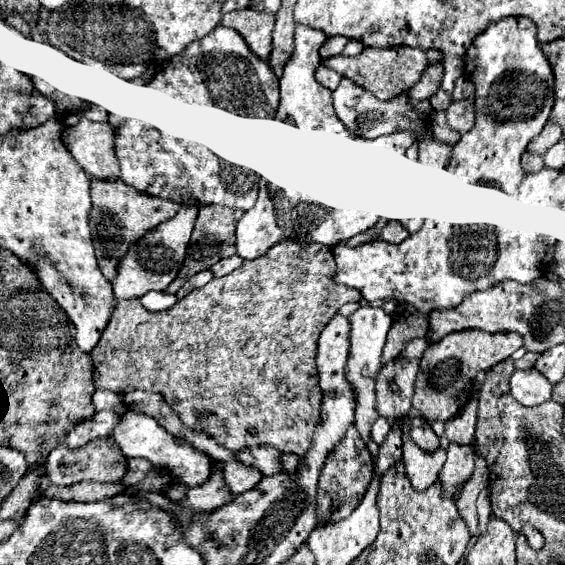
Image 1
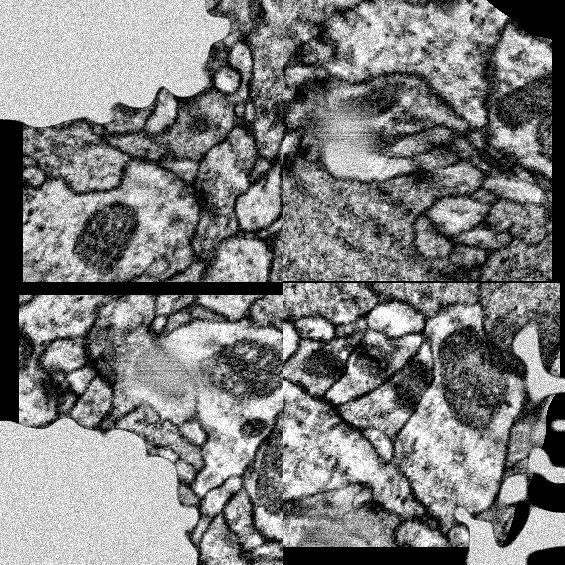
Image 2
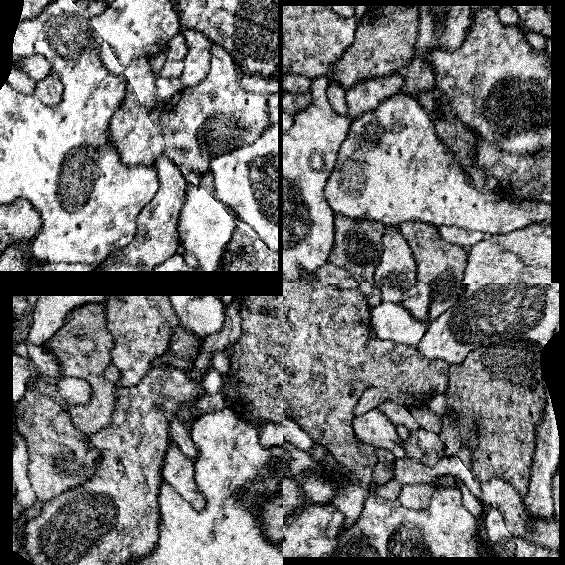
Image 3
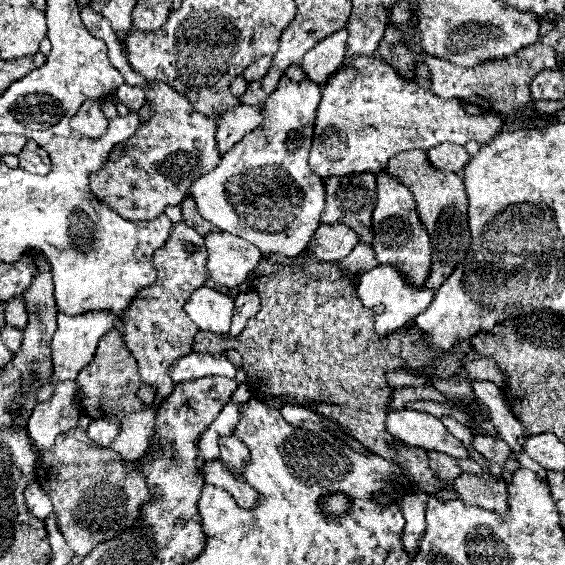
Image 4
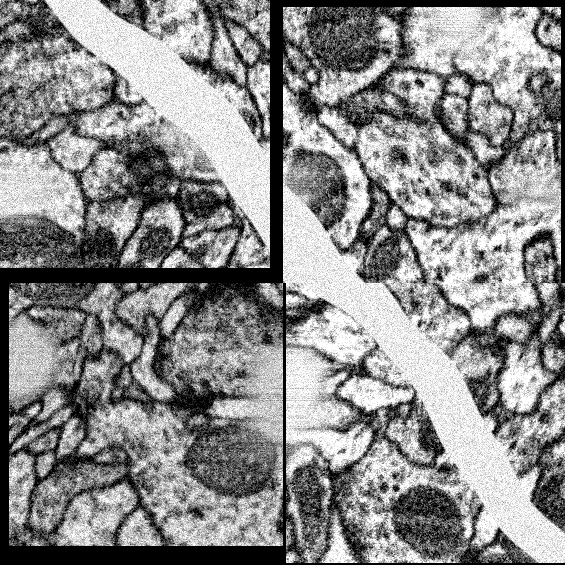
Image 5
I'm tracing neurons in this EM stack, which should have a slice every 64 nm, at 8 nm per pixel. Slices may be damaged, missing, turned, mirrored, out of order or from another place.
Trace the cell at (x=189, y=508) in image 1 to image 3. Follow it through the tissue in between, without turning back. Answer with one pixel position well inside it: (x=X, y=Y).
(x=281, y=435)

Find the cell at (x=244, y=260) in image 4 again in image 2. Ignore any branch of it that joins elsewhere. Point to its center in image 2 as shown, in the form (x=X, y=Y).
(x=237, y=265)

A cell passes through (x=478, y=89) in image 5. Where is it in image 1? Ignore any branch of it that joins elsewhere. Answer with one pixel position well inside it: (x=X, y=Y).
(x=461, y=115)

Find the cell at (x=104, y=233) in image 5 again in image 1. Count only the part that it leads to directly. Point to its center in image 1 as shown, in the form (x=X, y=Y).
(x=124, y=212)

